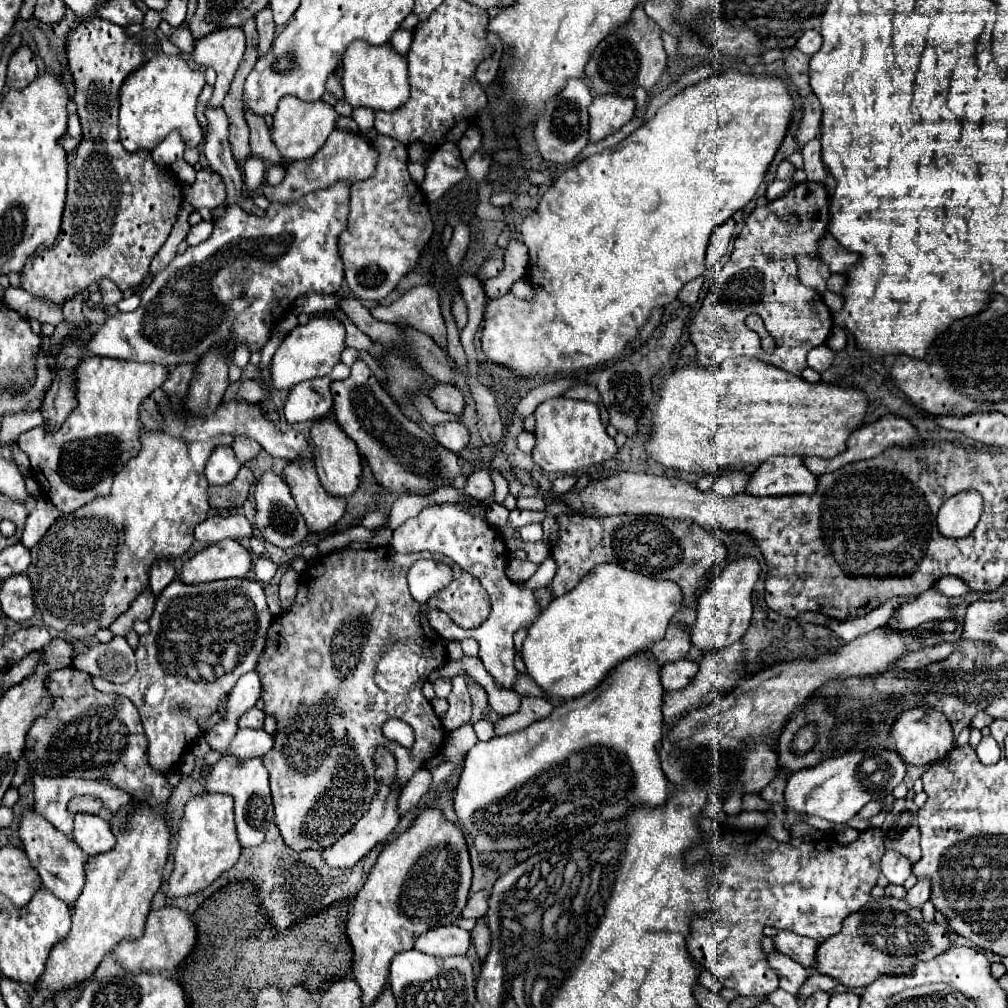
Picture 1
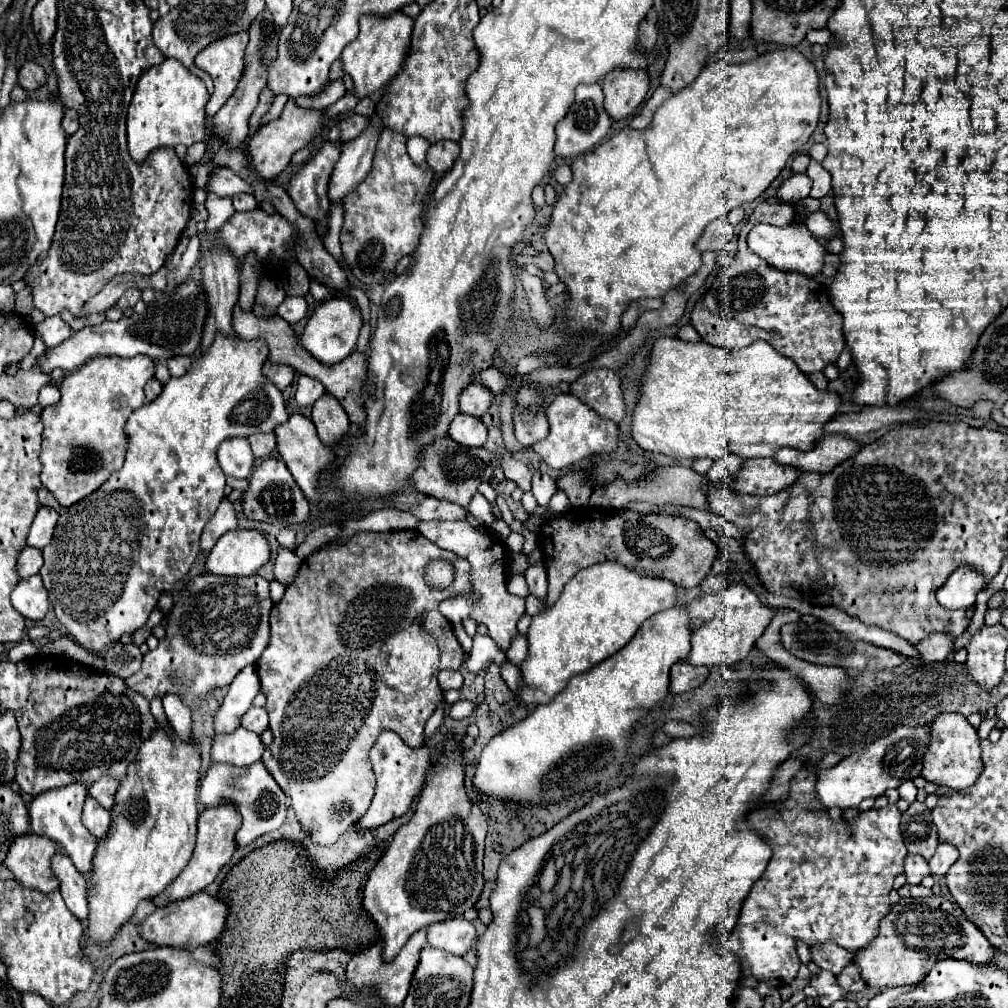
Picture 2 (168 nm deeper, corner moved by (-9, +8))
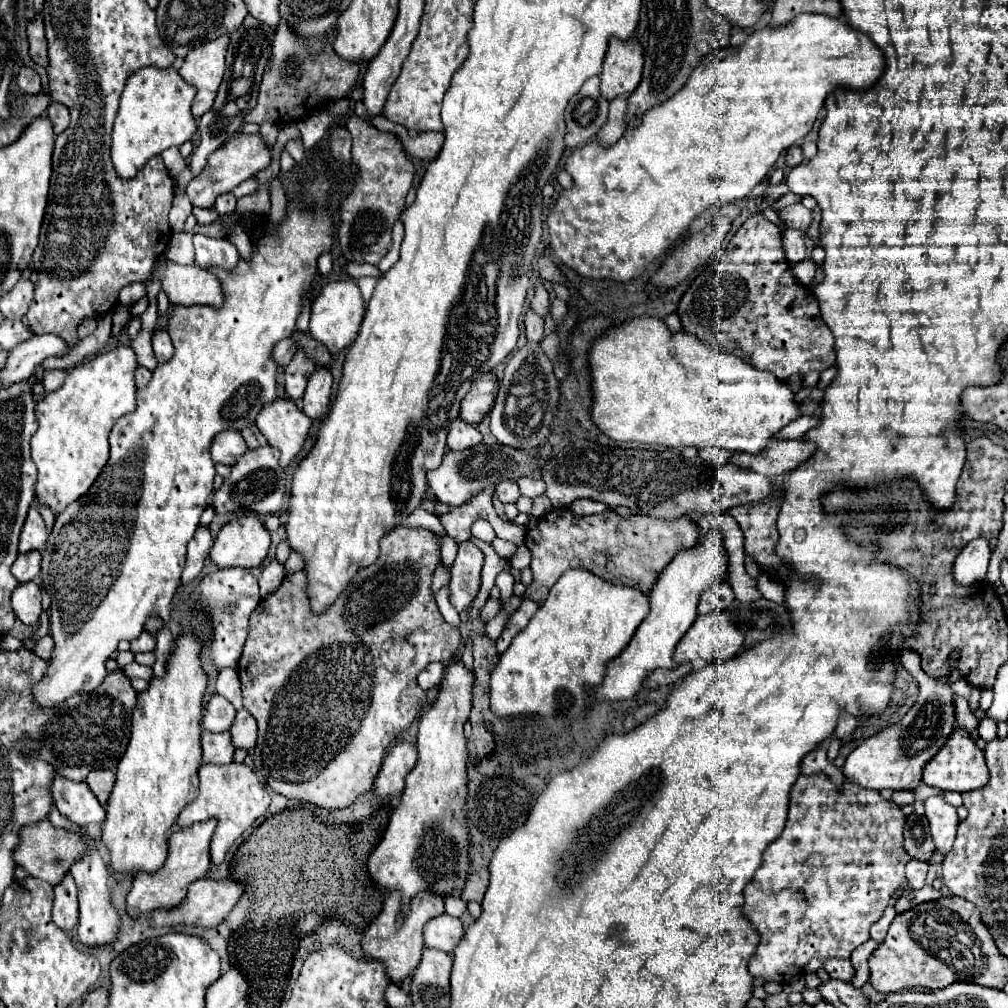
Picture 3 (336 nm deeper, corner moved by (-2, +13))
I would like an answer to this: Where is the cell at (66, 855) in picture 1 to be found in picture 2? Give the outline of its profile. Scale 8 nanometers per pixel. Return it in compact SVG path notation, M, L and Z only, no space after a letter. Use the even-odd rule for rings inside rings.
M56 854L52 858L52 870L60 880L60 894L68 906L68 910L78 918L88 918L88 886L87 879L78 872L68 856Z

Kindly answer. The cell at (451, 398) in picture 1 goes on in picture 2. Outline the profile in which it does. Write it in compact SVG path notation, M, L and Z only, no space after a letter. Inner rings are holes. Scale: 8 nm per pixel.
M474 382L466 390L462 390L460 412L472 414L474 418L482 418L490 410L492 400L494 400L494 394L486 386Z

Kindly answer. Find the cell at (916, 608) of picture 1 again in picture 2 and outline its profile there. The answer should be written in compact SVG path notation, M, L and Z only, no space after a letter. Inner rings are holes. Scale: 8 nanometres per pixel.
M960 566L946 584L936 592L938 602L950 610L968 610L976 604L976 596L986 588L986 578L974 566Z

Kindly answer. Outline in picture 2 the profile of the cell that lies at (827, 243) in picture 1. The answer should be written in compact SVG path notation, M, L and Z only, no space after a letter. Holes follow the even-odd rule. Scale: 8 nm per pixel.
M822 210L810 214L810 216L806 218L804 224L808 226L808 230L810 230L814 236L824 238L824 240L830 240L830 238L832 238L832 234L834 234L834 226L836 226L836 224L822 212Z

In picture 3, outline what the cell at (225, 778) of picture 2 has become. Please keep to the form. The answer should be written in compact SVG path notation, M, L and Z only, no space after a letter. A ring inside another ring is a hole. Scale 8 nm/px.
M229 763L229 765L201 765L199 767L199 795L191 801L179 815L177 827L185 829L203 819L219 819L215 835L211 839L211 859L219 865L229 847L237 841L237 837L249 829L259 817L267 815L271 805L271 795L255 775L255 771L245 763Z

